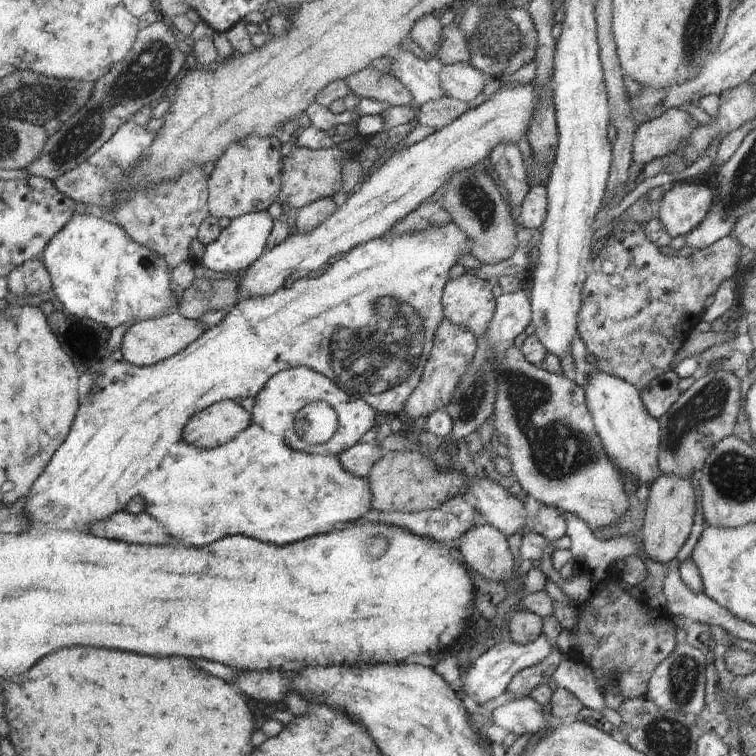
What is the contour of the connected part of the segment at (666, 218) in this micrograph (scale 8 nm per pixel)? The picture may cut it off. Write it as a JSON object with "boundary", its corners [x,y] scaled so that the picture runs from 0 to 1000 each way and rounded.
{"boundary":[[[898,239],[876,259],[872,272],[866,274],[866,284],[886,315],[905,313],[931,291],[943,263],[942,247]]]}

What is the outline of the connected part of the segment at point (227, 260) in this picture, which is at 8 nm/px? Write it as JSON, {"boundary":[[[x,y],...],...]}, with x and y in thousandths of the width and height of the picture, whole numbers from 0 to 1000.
{"boundary":[[[328,280],[315,286],[292,304],[286,317],[271,325],[270,339],[262,347],[272,356],[304,362],[328,356],[351,333],[361,299],[362,294],[353,280]]]}

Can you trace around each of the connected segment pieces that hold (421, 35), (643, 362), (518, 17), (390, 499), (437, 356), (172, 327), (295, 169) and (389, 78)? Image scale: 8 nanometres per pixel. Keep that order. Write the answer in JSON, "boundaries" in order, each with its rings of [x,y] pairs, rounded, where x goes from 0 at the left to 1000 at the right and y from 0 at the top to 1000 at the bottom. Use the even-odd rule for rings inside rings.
{"boundaries":[[[[561,19],[554,26],[550,26],[540,42],[540,53],[550,57],[567,78],[577,78],[577,69],[585,53],[585,37],[578,19]]],[[[811,294],[810,313],[796,323],[779,354],[778,370],[772,373],[772,402],[765,419],[765,446],[775,455],[776,468],[788,474],[788,487],[831,505],[847,517],[862,503],[888,491],[892,471],[930,423],[934,396],[947,389],[956,372],[971,365],[987,331],[971,312],[963,312],[929,332],[919,332],[909,341],[889,336],[878,339],[854,312],[853,296]]],[[[620,5],[606,37],[619,53],[619,85],[646,103],[663,104],[708,79],[710,45],[701,19],[677,8],[635,8]]],[[[515,597],[492,615],[488,635],[491,672],[507,677],[558,676],[579,672],[590,661],[614,652],[616,632],[594,619],[582,622],[569,603],[556,597]]],[[[585,423],[585,429],[577,437],[556,505],[532,540],[537,545],[537,557],[544,561],[557,550],[566,553],[573,545],[587,542],[593,534],[598,534],[598,529],[603,526],[603,511],[614,500],[614,492],[619,492],[619,487],[624,484],[627,471],[630,471],[630,448],[624,442],[608,431],[598,431],[595,423]]],[[[229,410],[214,418],[193,421],[181,425],[168,434],[157,460],[161,466],[163,478],[183,485],[196,485],[221,476],[245,463],[257,450],[262,450],[270,440],[270,434],[259,422],[243,421]]],[[[475,185],[467,192],[444,192],[440,196],[410,198],[410,196],[389,192],[386,187],[377,197],[373,241],[366,267],[397,276],[418,265],[440,262],[454,249],[452,217],[455,217],[455,206],[466,197],[466,193],[474,197],[478,192]]],[[[493,86],[479,90],[471,98],[458,101],[458,114],[466,123],[478,130],[507,134],[519,140],[544,140],[549,138],[548,130],[540,119],[516,98],[500,95]]]]}

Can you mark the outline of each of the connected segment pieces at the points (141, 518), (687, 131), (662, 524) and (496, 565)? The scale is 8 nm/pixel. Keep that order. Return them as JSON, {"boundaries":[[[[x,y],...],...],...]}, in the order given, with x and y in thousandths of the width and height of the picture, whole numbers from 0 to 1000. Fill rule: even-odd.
{"boundaries":[[[[159,676],[120,697],[122,706],[177,720],[225,720],[228,712],[205,685],[190,677],[185,680]]],[[[886,143],[881,151],[876,151],[876,153],[870,153],[870,156],[865,156],[865,159],[857,159],[857,161],[843,167],[841,176],[836,185],[837,221],[849,221],[868,209],[889,204],[889,201],[897,196],[897,190],[915,177],[915,169],[921,167],[921,161],[922,160],[906,147],[906,143]]],[[[873,627],[861,642],[860,657],[854,669],[849,713],[857,737],[869,745],[890,746],[899,725],[910,712],[921,680],[921,653],[917,632],[905,632],[897,627]]],[[[643,692],[624,696],[608,709],[608,734],[620,753],[648,770],[681,767],[679,733],[671,709]]]]}

